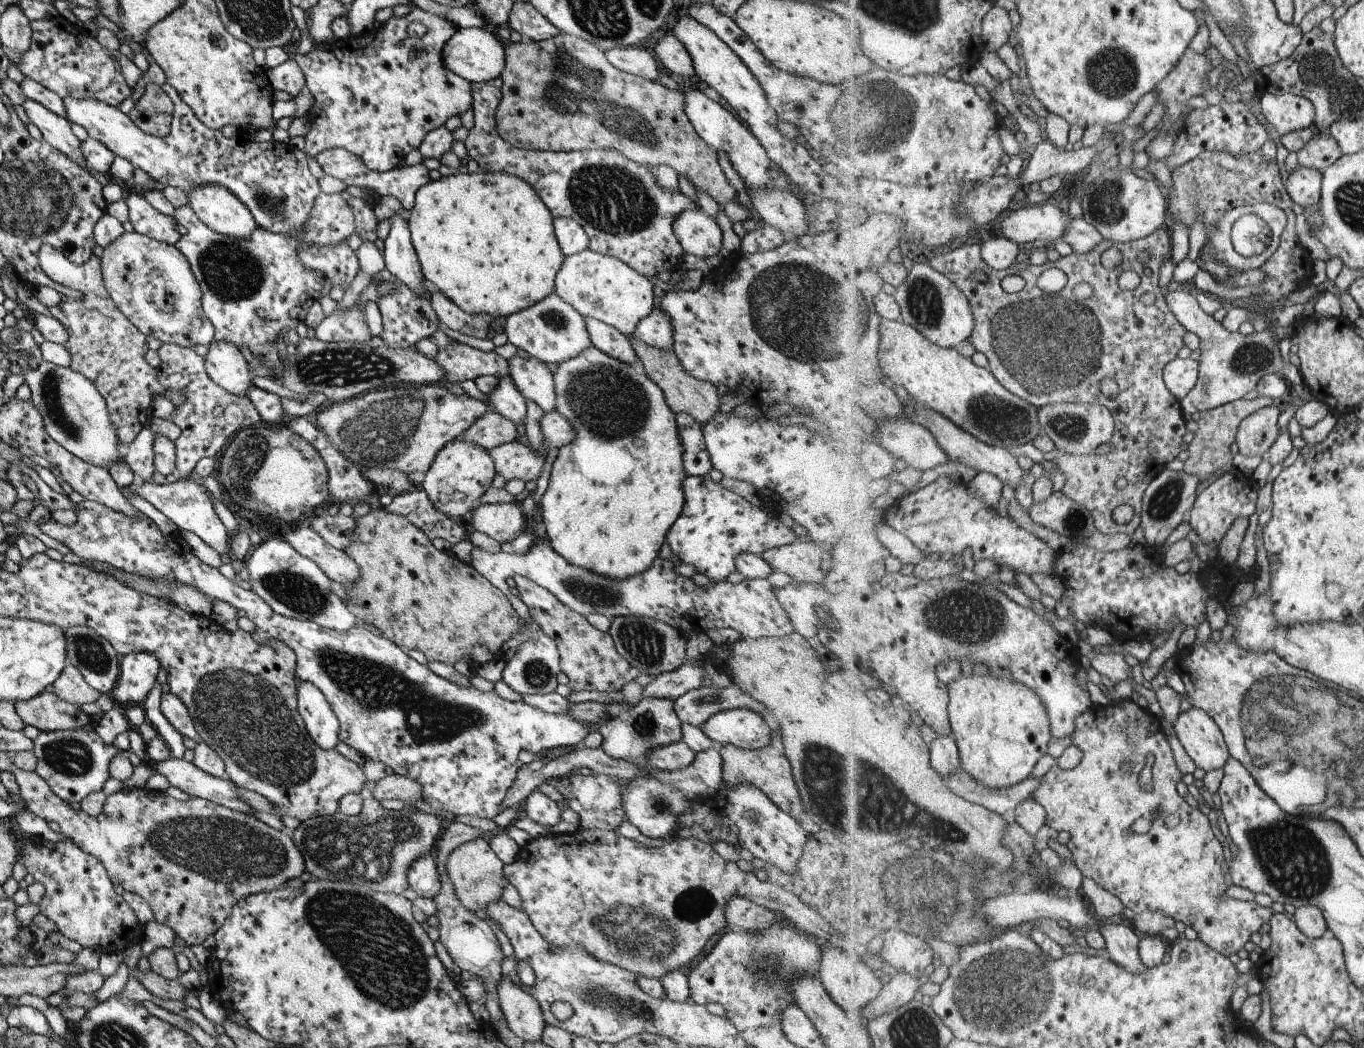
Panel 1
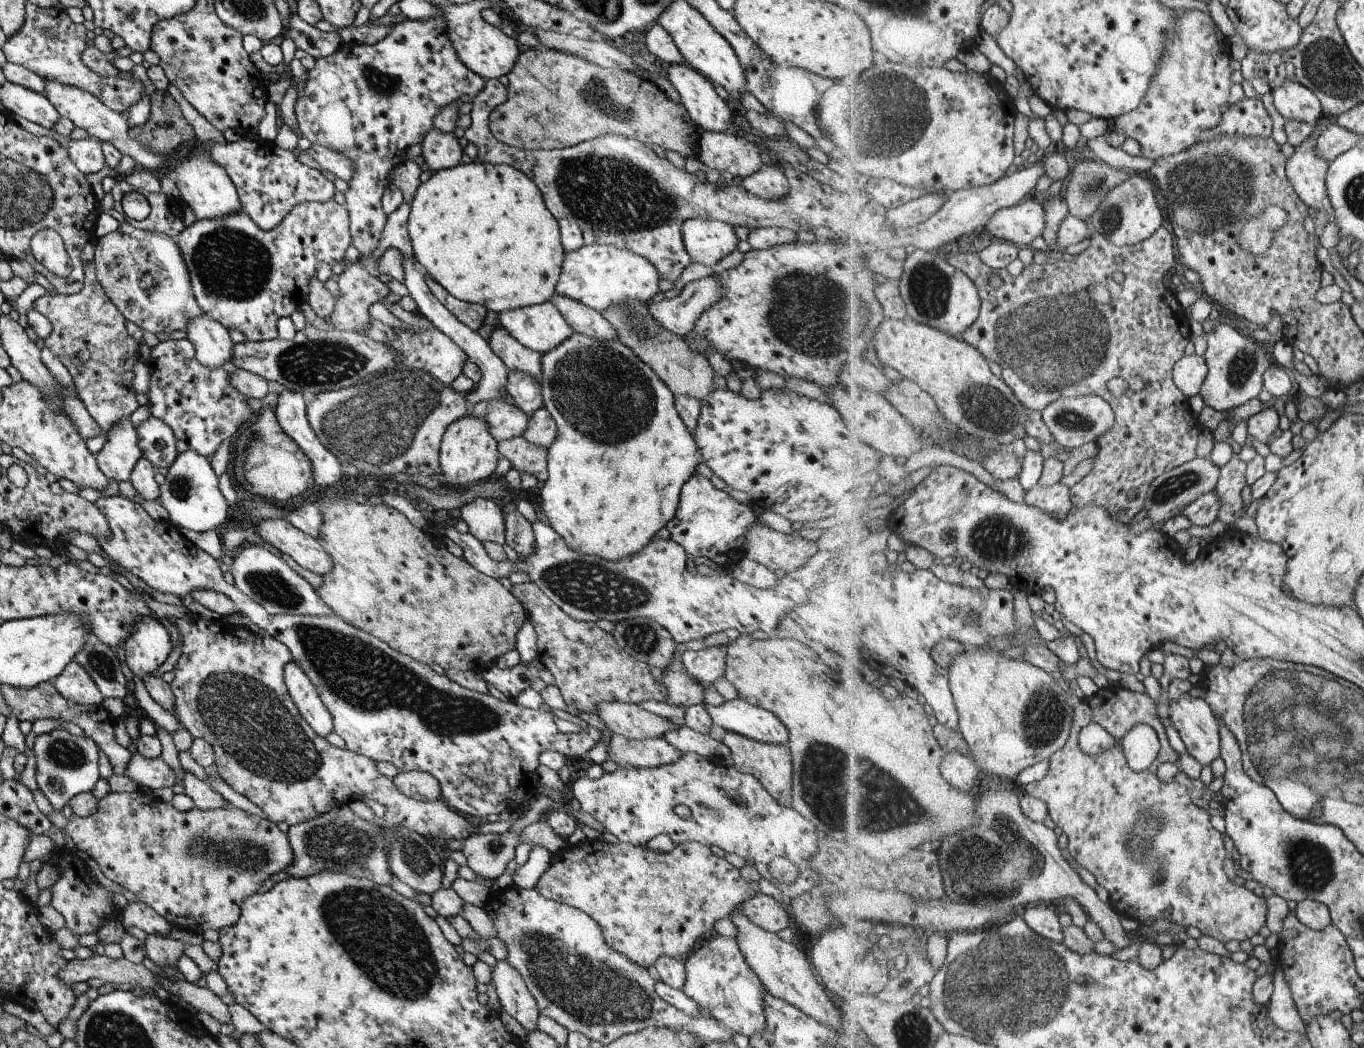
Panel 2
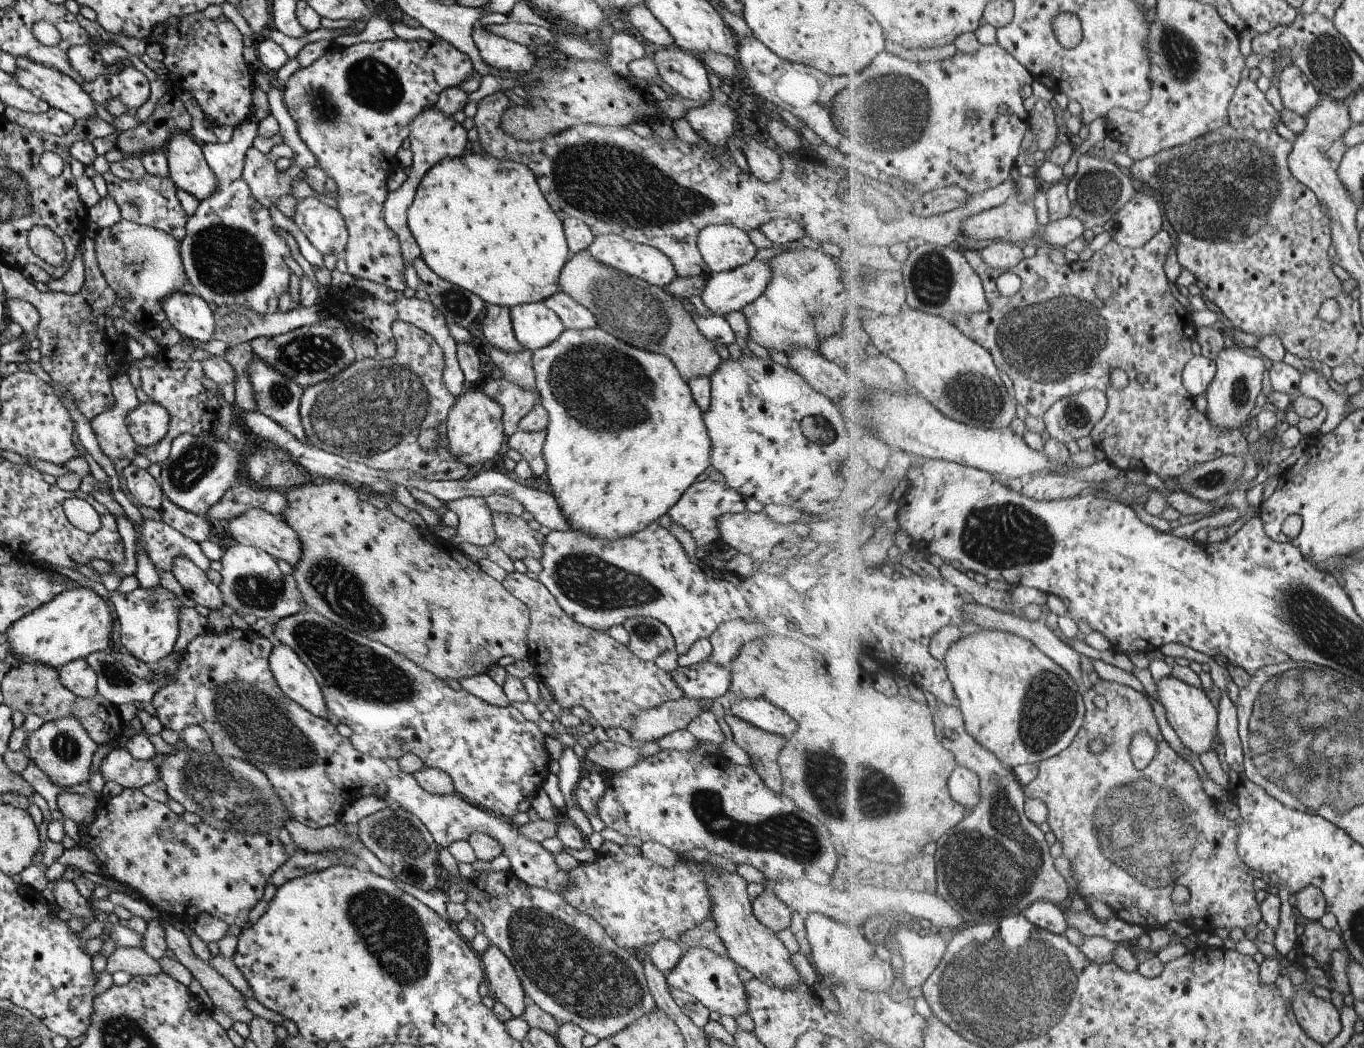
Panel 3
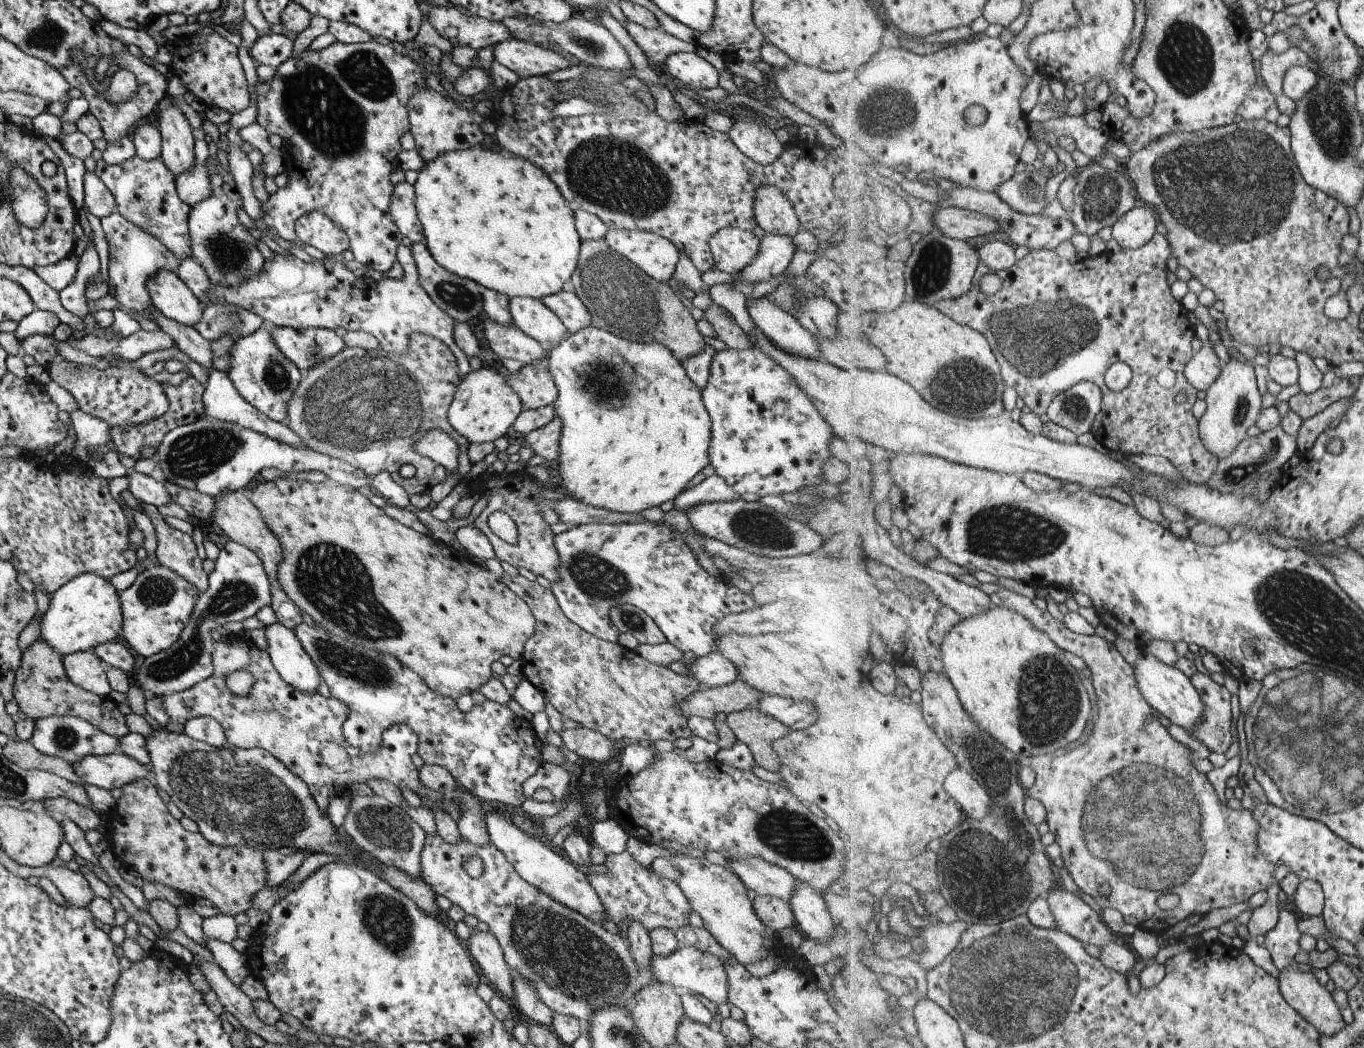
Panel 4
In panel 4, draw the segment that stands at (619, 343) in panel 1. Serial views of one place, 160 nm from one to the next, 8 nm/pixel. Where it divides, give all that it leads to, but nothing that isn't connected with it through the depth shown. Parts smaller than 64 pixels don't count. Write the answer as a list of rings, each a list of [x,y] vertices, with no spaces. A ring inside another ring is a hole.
[[[561,289],[540,301],[559,318],[567,334],[573,334],[590,324],[589,313],[574,292]]]

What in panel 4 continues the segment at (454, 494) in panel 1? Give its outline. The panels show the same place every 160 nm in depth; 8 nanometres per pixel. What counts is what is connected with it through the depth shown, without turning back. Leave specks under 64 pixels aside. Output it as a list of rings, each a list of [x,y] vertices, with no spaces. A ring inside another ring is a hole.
[[[481,366],[477,370],[466,373],[458,382],[446,415],[452,428],[470,444],[471,442],[493,441],[503,436],[521,411],[521,401],[517,393],[507,384],[506,378],[492,368]]]

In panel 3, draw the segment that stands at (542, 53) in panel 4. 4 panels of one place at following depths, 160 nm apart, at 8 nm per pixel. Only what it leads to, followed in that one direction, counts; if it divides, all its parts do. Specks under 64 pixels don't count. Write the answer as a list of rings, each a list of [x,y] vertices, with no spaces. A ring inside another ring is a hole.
[[[479,22],[473,25],[471,36],[482,62],[493,68],[507,72],[525,73],[529,72],[536,63],[538,55],[529,52],[526,46],[488,33]]]

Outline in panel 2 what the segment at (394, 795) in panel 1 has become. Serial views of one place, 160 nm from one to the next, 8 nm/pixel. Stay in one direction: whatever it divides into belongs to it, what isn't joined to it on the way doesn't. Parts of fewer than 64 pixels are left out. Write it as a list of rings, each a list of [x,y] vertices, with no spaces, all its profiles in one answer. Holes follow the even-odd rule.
[[[401,771],[392,778],[394,787],[405,796],[434,801],[440,798],[440,786],[435,777],[423,771]]]

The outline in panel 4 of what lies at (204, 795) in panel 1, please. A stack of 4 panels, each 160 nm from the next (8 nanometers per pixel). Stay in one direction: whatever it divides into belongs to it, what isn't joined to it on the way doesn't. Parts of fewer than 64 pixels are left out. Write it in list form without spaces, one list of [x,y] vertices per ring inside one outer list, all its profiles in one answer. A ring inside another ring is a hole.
[[[117,751],[108,755],[87,755],[70,765],[83,783],[105,790],[121,788],[146,774],[142,764]]]

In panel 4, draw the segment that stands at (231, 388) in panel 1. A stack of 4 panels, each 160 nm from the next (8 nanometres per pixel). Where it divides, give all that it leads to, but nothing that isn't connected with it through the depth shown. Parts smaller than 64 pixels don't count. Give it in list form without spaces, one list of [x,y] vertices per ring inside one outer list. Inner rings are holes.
[[[157,270],[146,282],[146,289],[152,306],[167,318],[190,327],[199,320],[203,306],[176,273]]]

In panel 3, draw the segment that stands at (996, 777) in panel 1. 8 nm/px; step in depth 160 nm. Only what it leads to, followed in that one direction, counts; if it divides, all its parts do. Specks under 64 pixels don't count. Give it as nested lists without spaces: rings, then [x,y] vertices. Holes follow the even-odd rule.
[[[983,629],[967,634],[965,637],[958,640],[955,644],[949,647],[946,652],[946,657],[943,662],[946,666],[949,678],[953,683],[957,704],[960,705],[964,721],[966,722],[966,729],[968,733],[975,737],[978,743],[993,751],[1001,762],[1011,768],[1016,769],[1019,765],[1042,763],[1044,760],[1053,758],[1055,755],[1067,750],[1075,740],[1077,732],[1082,729],[1083,723],[1086,720],[1086,702],[1084,700],[1084,690],[1080,688],[1077,681],[1063,668],[1058,662],[1055,662],[1048,654],[1045,654],[1034,642],[1028,638],[1017,636],[1012,632],[1005,632],[1002,630]]]

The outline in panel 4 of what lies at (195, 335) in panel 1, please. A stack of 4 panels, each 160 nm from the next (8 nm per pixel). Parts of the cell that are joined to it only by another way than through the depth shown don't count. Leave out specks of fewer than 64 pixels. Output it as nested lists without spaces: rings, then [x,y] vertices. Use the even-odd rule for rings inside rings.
[[[116,210],[100,218],[100,225],[108,246],[107,282],[111,295],[117,302],[135,312],[144,312],[151,305],[146,282],[159,269],[170,270],[176,273],[180,263],[158,238],[144,233],[138,226],[125,220]]]

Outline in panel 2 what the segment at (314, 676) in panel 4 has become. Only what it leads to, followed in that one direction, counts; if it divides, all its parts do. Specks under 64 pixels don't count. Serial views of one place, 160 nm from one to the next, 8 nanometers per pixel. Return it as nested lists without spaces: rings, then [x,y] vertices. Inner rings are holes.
[[[292,660],[282,668],[282,677],[293,704],[303,720],[320,737],[332,731],[332,716],[319,700],[315,687]]]

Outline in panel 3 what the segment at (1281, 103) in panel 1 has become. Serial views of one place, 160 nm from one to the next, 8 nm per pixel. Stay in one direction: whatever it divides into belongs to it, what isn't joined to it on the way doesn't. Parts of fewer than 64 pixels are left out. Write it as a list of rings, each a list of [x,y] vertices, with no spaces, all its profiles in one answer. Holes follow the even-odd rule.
[[[1295,64],[1289,65],[1280,76],[1280,91],[1284,106],[1304,117],[1320,104],[1321,94],[1309,77]]]

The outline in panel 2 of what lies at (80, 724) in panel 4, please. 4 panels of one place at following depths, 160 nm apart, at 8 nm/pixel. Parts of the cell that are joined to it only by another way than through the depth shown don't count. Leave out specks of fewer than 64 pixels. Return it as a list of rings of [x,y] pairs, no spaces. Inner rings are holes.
[[[64,729],[42,730],[34,738],[31,750],[35,758],[35,782],[53,811],[61,812],[71,797],[90,791],[100,778],[97,773],[98,746],[85,734],[75,736]]]

